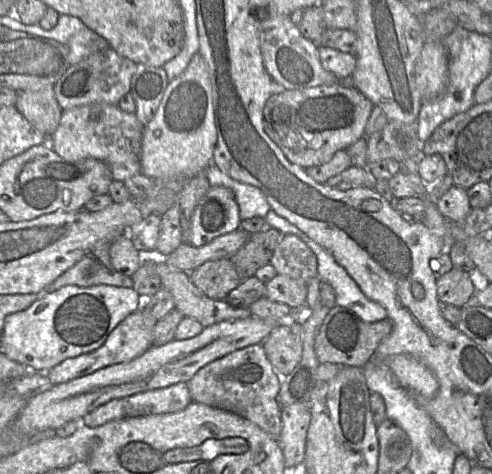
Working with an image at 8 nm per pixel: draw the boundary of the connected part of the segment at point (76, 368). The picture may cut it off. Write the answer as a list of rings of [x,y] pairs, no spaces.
[[[139,309],[120,322],[98,349],[67,358],[44,373],[55,385],[91,374],[109,365],[131,361],[152,347],[153,330],[157,322],[158,320],[150,313]]]

